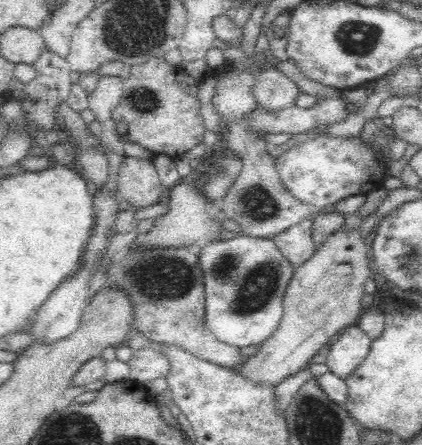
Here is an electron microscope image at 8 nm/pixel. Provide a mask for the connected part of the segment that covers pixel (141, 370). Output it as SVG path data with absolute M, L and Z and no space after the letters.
M155 345L145 347L141 351L135 351L131 361L129 361L129 367L131 367L131 377L129 379L137 381L139 385L145 385L153 379L165 377L171 371L169 361L165 359L165 355L155 351Z

